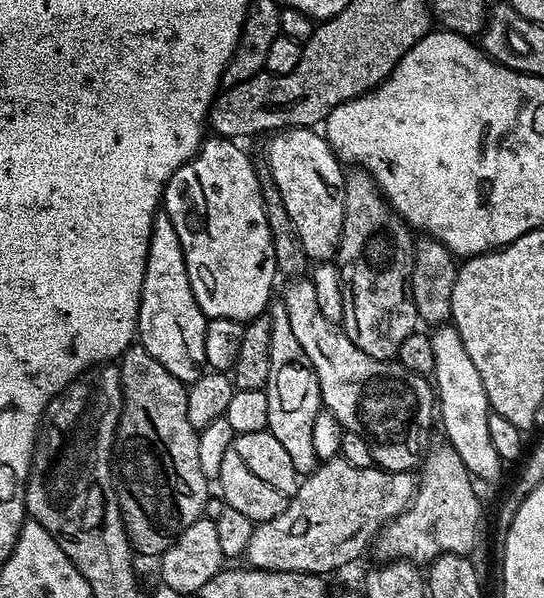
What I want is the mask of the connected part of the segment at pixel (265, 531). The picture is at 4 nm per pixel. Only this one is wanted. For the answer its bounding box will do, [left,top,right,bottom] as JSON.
[244,457,418,576]

